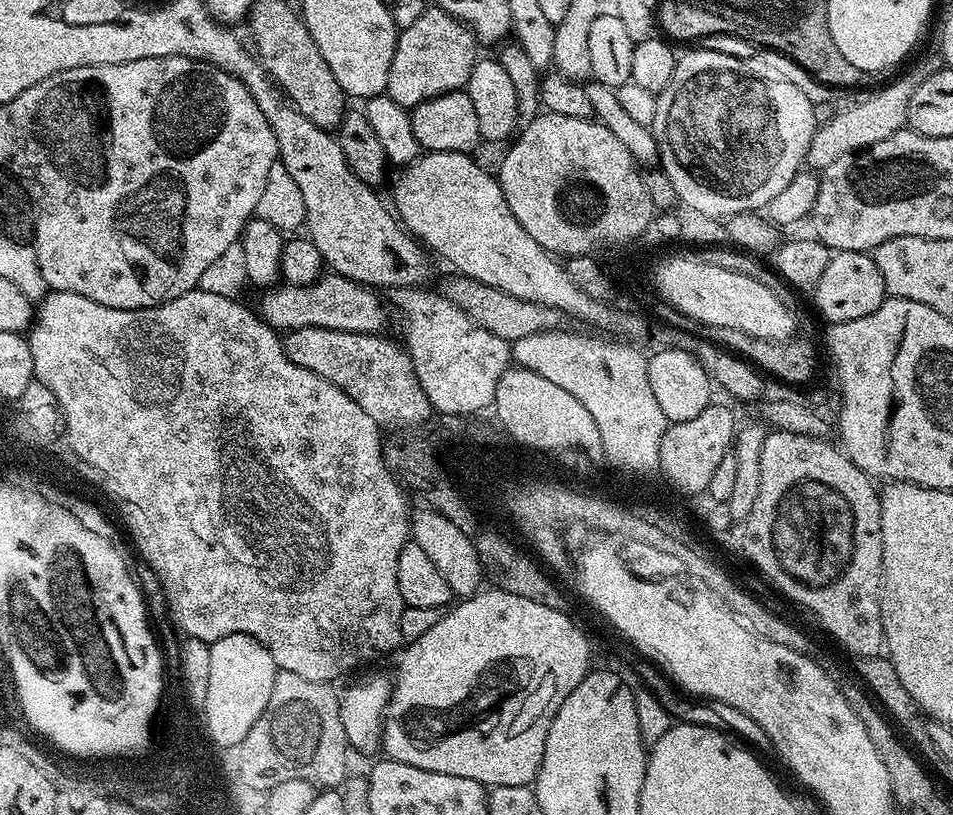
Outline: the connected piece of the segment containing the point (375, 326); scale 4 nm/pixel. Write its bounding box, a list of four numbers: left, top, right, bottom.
[258,274,388,334]

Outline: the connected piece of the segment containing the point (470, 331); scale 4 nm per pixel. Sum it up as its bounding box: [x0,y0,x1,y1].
[387,287,511,415]

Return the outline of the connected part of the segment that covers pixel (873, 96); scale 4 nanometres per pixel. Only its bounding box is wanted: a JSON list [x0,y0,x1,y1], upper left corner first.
[807,64,930,170]

